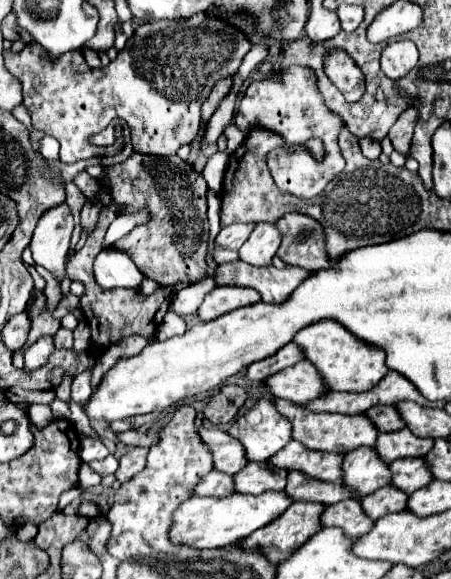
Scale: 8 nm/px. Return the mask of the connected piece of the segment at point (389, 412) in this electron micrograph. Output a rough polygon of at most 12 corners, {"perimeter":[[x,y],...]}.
{"perimeter":[[377,404],[365,412],[381,432],[405,428],[395,406]]}

